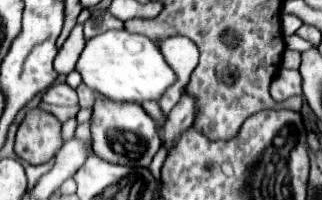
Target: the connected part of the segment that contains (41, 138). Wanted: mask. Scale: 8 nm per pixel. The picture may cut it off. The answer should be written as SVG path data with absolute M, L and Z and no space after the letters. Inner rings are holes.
M30 109L16 133L16 147L20 159L40 165L48 163L62 147L62 123L46 111Z

